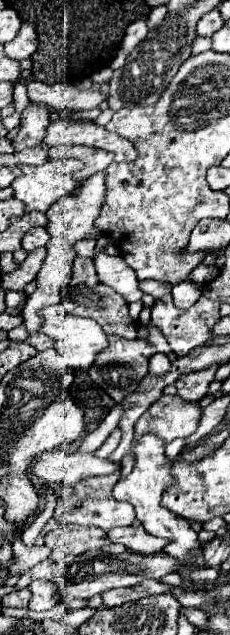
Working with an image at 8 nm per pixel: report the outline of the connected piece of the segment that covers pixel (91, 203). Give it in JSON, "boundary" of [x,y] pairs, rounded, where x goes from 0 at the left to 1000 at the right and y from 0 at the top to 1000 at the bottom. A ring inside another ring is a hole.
{"boundary":[[[426,271],[426,274],[391,277],[383,283],[365,283],[365,287],[348,290],[348,296],[339,296],[322,306],[304,306],[304,309],[252,315],[252,318],[200,334],[200,340],[209,340],[209,346],[217,346],[217,350],[209,350],[217,381],[200,384],[209,403],[200,403],[200,409],[191,409],[191,416],[183,416],[183,425],[165,428],[165,438],[157,438],[165,457],[157,457],[139,466],[122,466],[122,476],[113,476],[104,485],[96,485],[104,510],[113,510],[130,529],[139,529],[139,526],[165,526],[174,517],[183,517],[174,488],[183,488],[191,482],[217,482],[217,479],[252,479],[252,476],[261,476],[261,457],[270,457],[270,450],[287,447],[287,441],[304,441],[313,413],[322,413],[322,406],[330,406],[330,400],[322,400],[313,391],[322,391],[322,384],[330,384],[339,378],[357,378],[357,375],[391,365],[391,359],[400,359],[409,346],[426,343],[435,328],[443,328],[443,321],[452,321],[452,312],[461,312],[452,280],[461,280],[452,271]]]}

